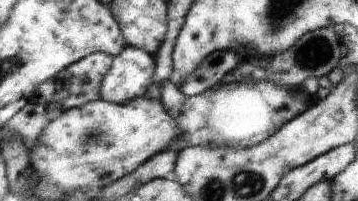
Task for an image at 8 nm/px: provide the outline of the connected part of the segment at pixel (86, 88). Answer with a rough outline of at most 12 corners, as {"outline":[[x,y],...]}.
{"outline":[[94,52],[55,78],[64,110],[101,98],[110,54]]}

